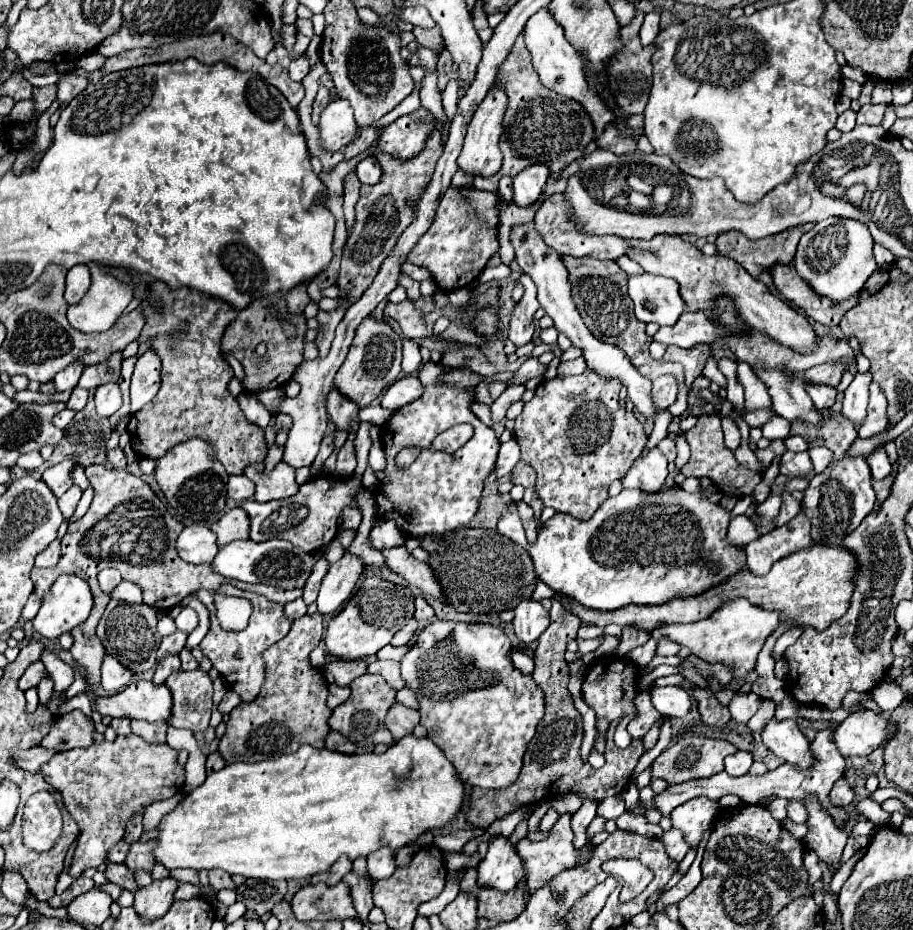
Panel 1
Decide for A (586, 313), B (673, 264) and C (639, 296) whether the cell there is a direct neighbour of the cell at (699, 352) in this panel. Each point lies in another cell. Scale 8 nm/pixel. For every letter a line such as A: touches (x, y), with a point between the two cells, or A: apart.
A: touches (683, 369)
B: apart
C: apart

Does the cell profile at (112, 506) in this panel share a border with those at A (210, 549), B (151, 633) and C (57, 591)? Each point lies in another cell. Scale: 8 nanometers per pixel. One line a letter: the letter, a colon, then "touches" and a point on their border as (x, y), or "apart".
A: touches (181, 557)
B: touches (98, 625)
C: touches (89, 588)

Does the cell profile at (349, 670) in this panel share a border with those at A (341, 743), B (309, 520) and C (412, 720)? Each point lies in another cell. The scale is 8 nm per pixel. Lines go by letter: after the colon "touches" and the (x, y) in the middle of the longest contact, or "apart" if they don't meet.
A: apart
B: apart
C: apart

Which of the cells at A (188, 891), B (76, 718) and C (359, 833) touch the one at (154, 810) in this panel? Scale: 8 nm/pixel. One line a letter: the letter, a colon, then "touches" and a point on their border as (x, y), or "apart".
A: apart
B: apart
C: touches (166, 814)

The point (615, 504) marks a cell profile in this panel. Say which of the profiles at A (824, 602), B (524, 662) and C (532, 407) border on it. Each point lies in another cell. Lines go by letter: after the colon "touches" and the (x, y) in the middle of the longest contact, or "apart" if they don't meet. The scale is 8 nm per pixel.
A: touches (653, 604)
B: apart
C: touches (583, 519)

